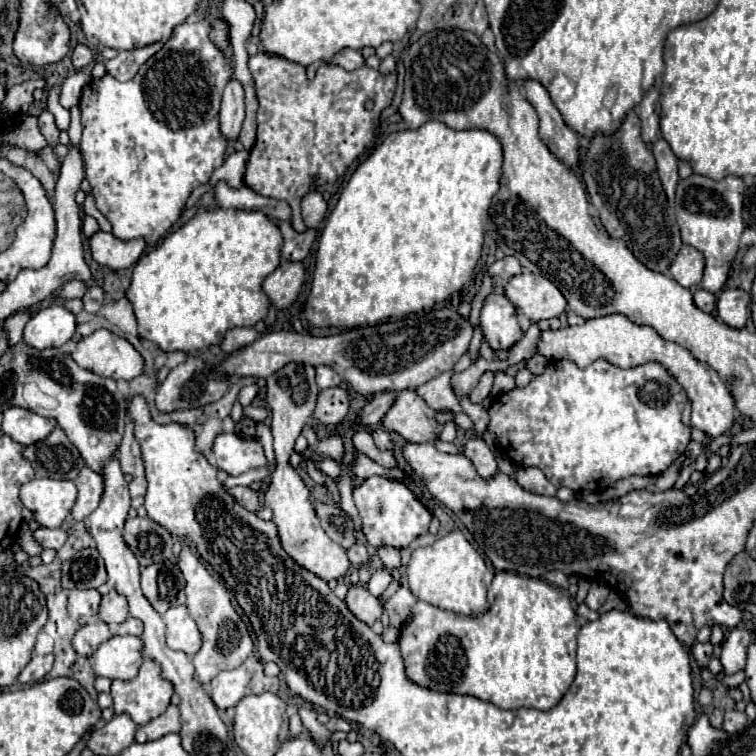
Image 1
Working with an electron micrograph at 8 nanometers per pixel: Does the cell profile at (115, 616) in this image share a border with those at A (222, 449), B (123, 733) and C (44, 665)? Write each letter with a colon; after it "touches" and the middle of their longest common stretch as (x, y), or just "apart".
A: apart
B: apart
C: apart

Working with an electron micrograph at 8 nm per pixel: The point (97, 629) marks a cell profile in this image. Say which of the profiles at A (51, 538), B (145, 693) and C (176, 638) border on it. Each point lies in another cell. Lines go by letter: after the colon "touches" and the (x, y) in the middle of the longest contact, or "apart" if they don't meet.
A: apart
B: apart
C: apart

